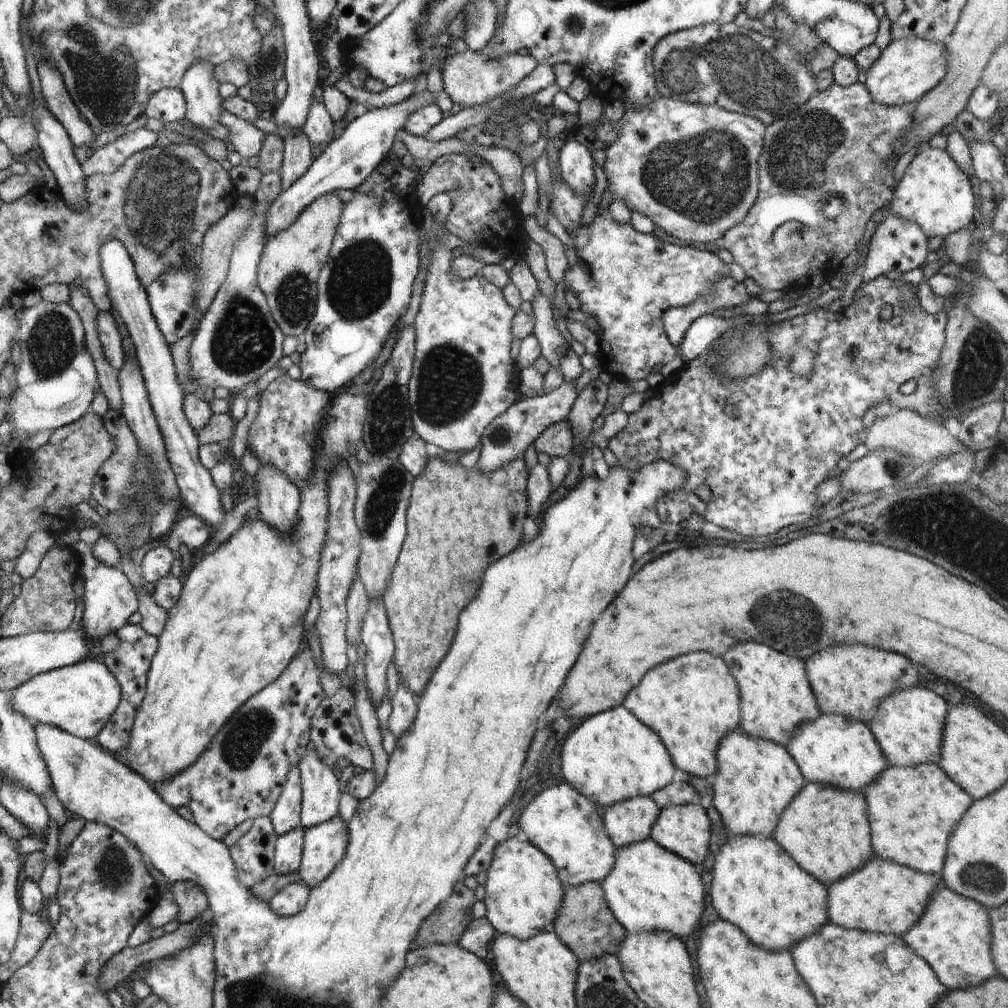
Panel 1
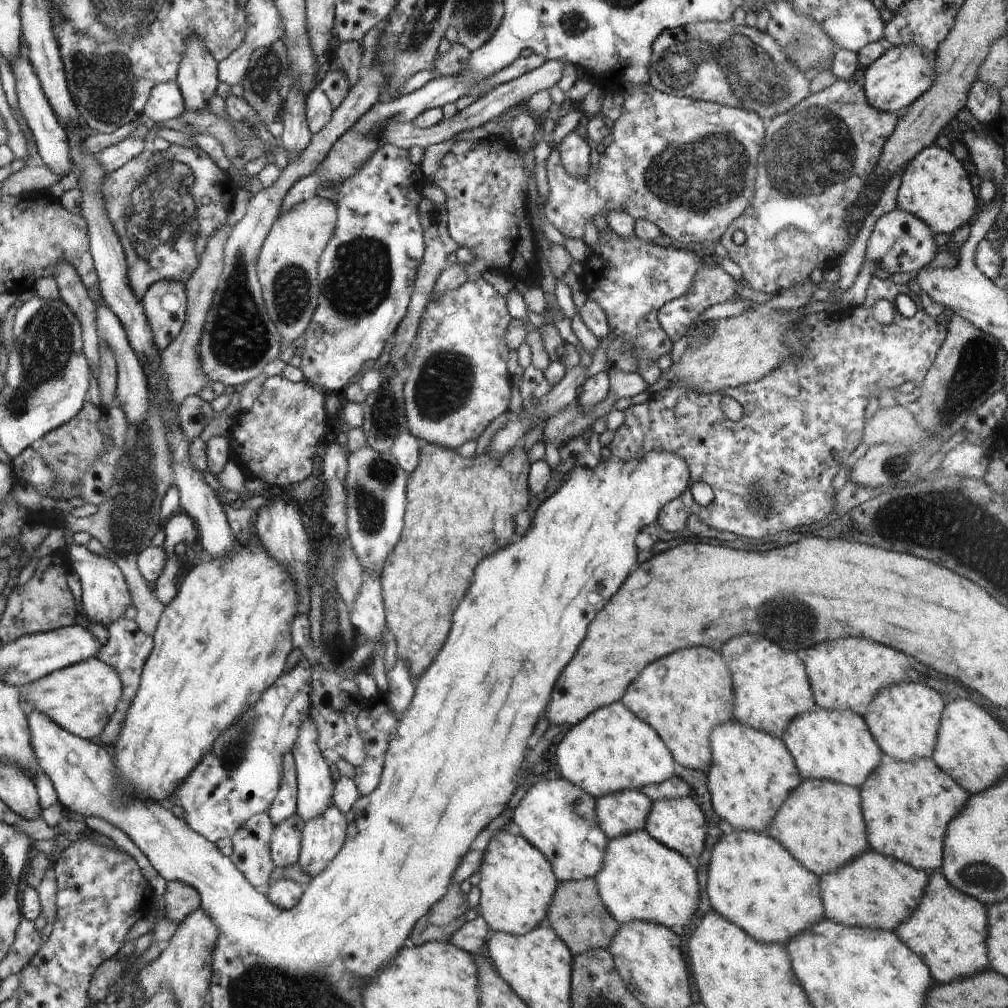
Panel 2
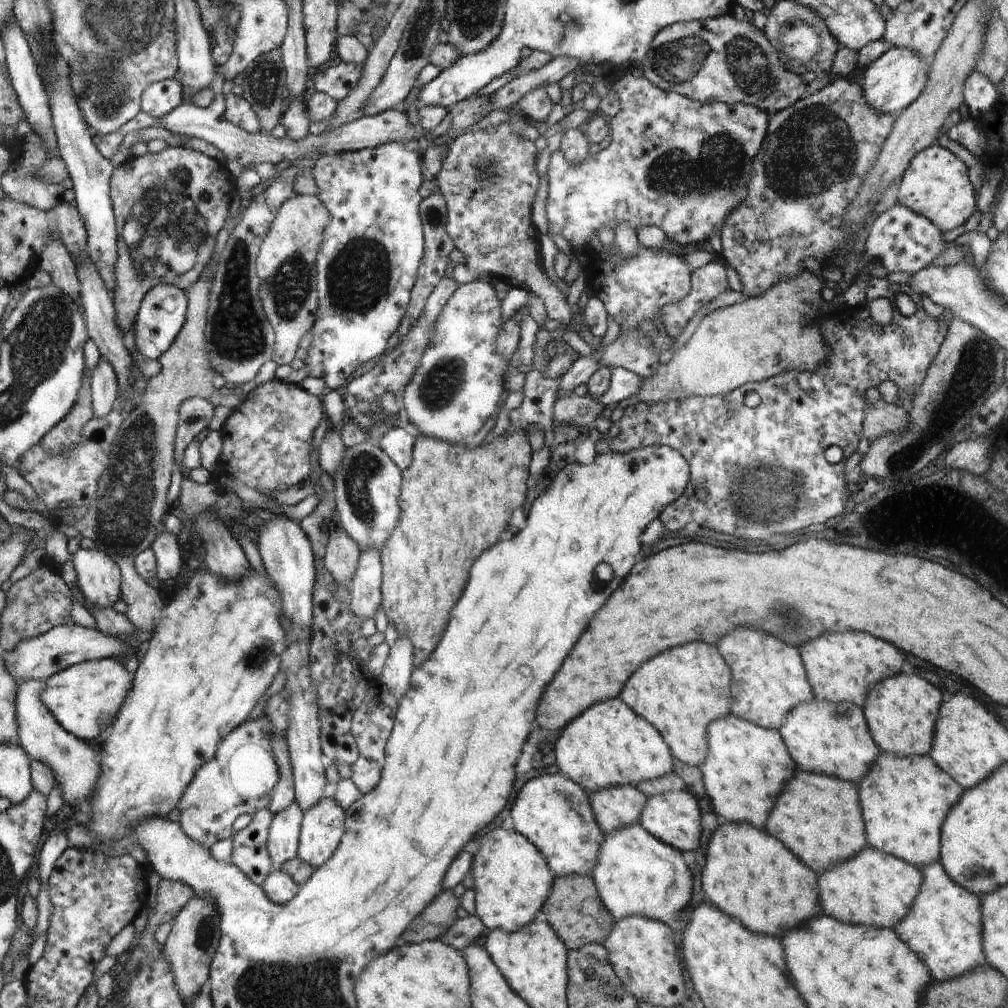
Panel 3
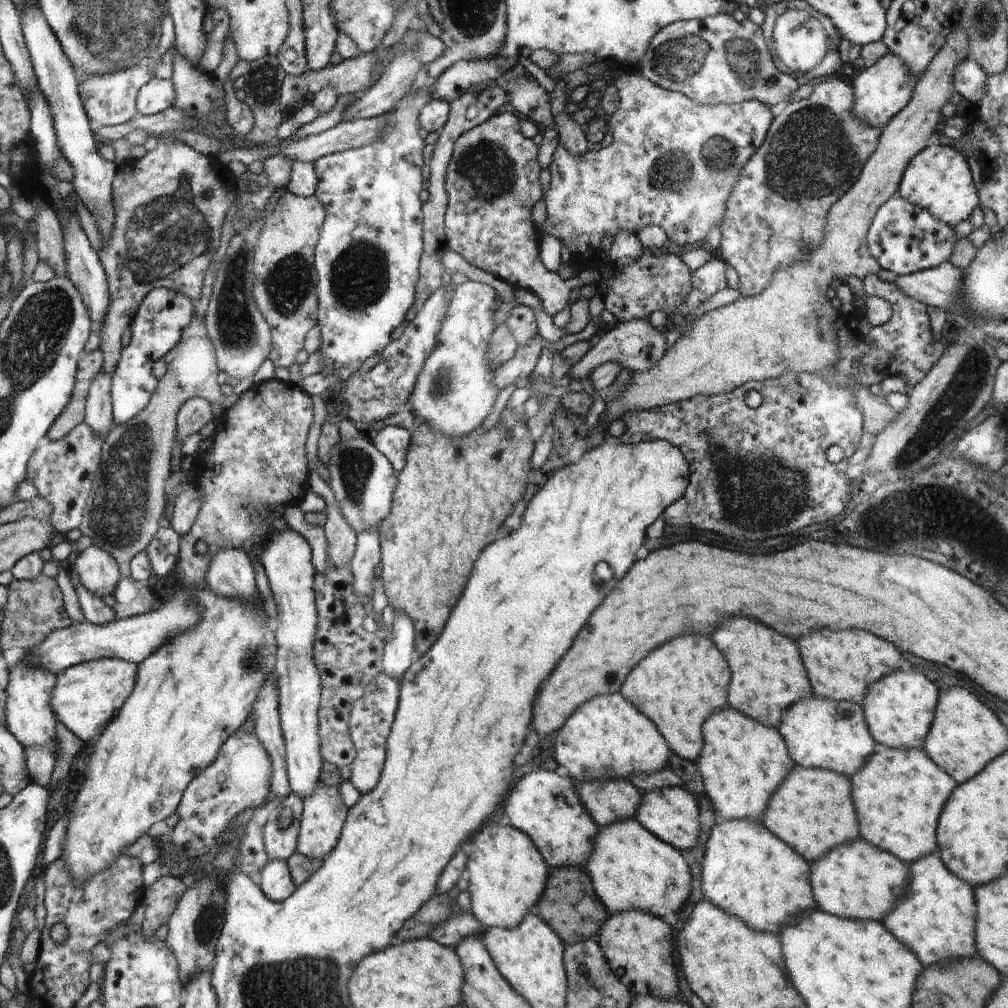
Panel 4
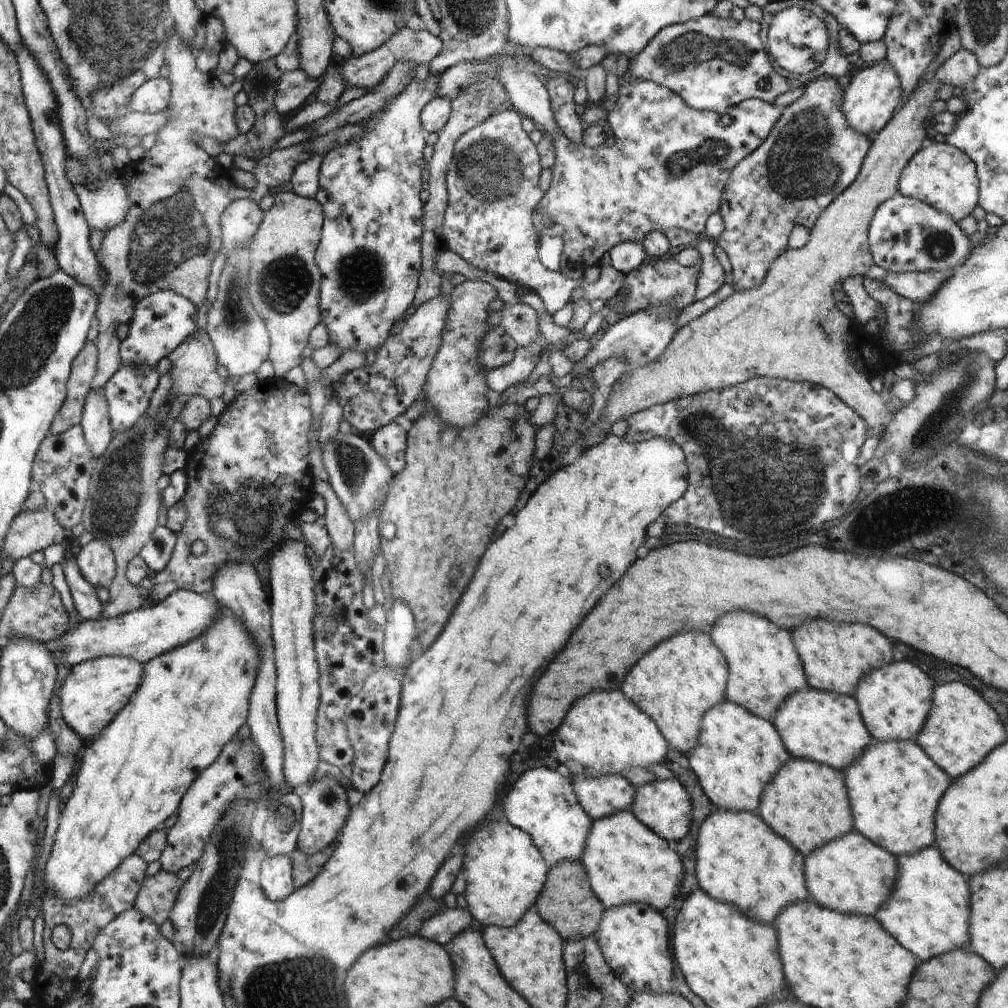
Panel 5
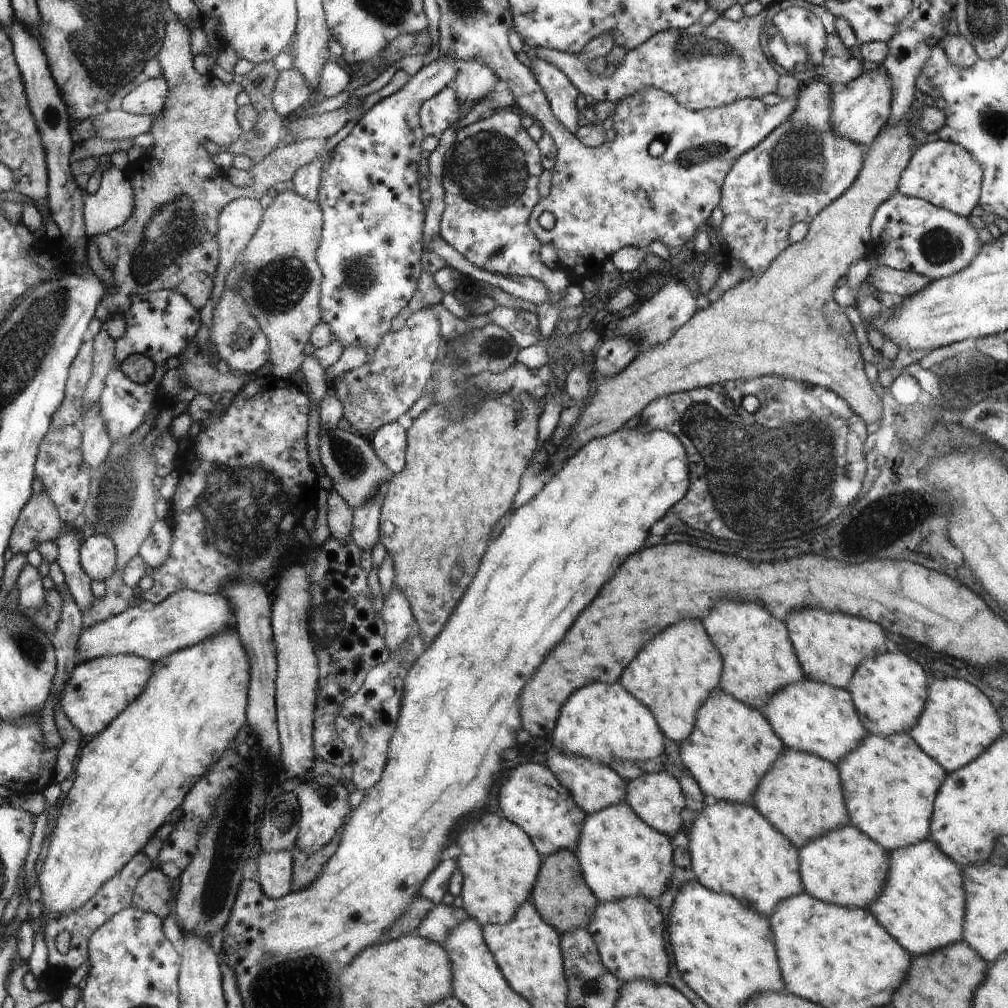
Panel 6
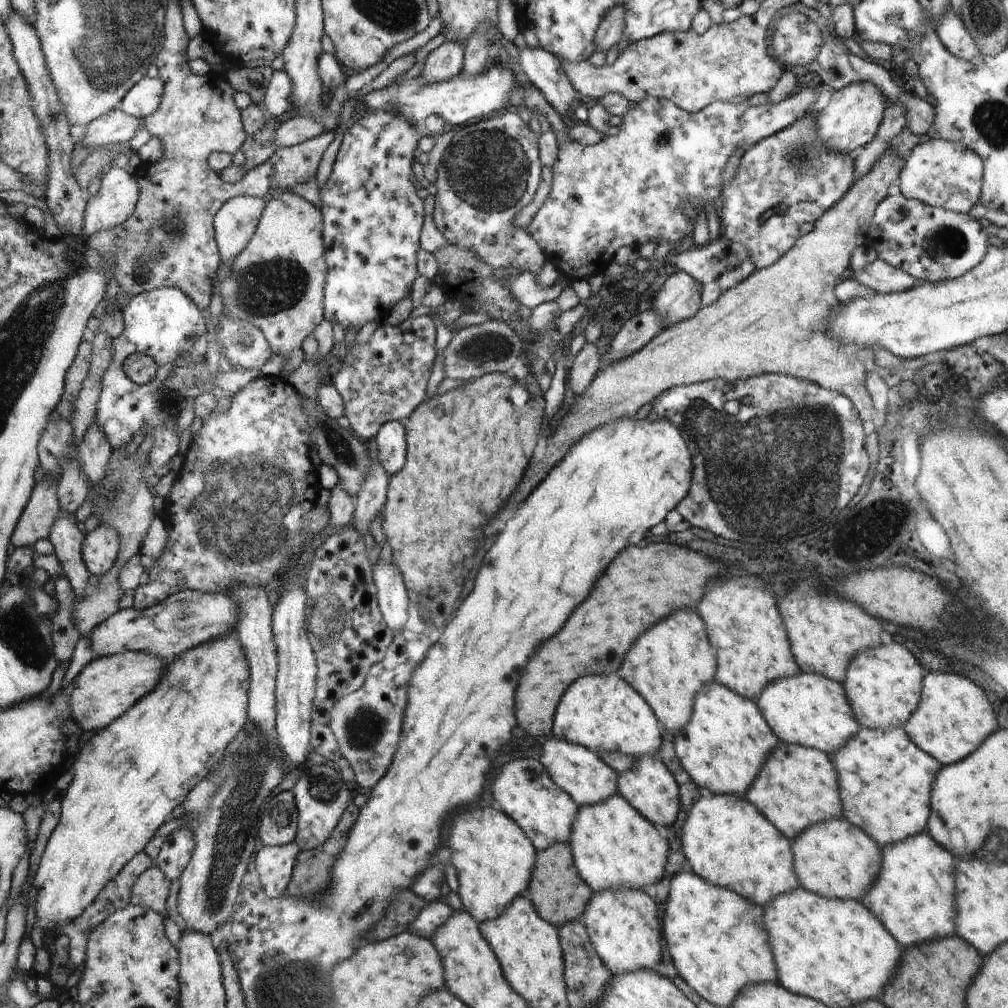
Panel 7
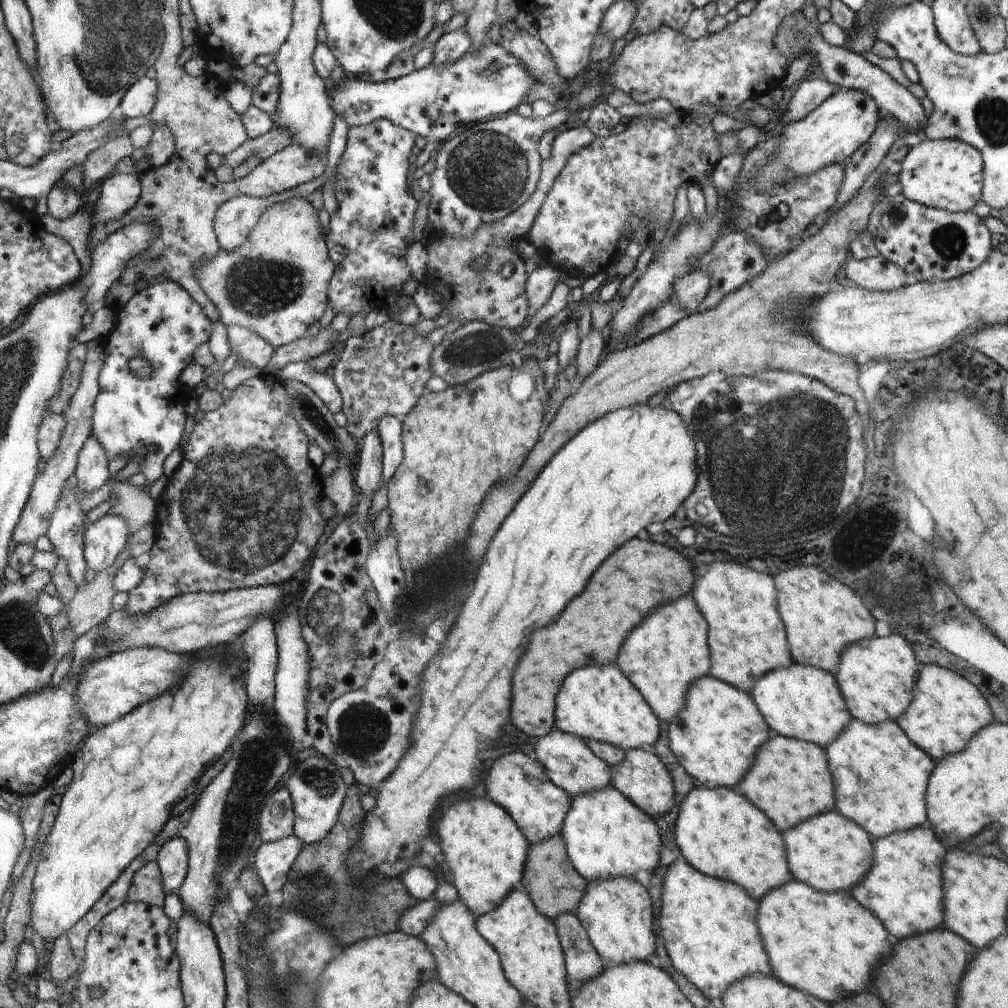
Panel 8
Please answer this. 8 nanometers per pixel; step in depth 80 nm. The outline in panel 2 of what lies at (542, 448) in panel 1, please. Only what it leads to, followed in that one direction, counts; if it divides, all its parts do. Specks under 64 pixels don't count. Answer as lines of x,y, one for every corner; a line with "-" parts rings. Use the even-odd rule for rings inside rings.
609,391
607,398
599,402
595,409
587,415
581,413
581,408
576,400
572,407
565,408
562,412
555,414
546,421
542,442
545,446
547,441
559,448
561,445
569,442
569,440
572,440
572,438
590,429
598,417
604,416
604,414
615,408
614,403
618,399
612,391

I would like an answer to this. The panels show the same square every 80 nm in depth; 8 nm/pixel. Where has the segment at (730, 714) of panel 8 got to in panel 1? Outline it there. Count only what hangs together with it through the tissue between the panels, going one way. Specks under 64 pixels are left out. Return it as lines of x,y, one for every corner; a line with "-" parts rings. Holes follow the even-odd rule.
742,728
727,734
716,753
717,771
713,779
713,805
728,832
772,838
784,809
805,787
806,780
786,747
758,739

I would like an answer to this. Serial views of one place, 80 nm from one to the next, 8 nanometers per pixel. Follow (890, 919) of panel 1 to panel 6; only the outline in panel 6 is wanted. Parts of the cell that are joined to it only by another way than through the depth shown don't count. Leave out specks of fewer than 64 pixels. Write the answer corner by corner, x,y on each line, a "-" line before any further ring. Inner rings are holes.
851,824
805,845
799,850
799,860
805,892
840,907
867,909
879,898
889,876
890,854

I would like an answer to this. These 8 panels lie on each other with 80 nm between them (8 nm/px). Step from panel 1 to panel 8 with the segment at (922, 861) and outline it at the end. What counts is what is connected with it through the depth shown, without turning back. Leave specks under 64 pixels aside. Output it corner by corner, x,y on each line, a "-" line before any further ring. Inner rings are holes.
852,718
841,735
823,749
828,772
834,780
835,810
859,824
871,836
872,841
928,825
926,789
937,764
904,734
896,722
887,720
881,725
869,725

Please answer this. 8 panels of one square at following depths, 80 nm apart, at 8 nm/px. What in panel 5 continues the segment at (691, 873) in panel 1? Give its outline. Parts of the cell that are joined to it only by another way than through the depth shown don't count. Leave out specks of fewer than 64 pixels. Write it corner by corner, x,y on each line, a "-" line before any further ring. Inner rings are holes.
630,810
594,822
581,864
604,908
639,903
662,913
678,897
682,882
682,860
673,845
641,824

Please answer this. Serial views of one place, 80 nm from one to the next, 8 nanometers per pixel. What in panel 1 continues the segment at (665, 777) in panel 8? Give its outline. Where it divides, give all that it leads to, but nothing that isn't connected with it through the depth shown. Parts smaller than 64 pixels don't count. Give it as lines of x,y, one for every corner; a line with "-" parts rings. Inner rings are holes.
680,805
661,809
657,821
652,825
651,838
660,846
676,853
700,868
707,859
710,844
711,822
702,805

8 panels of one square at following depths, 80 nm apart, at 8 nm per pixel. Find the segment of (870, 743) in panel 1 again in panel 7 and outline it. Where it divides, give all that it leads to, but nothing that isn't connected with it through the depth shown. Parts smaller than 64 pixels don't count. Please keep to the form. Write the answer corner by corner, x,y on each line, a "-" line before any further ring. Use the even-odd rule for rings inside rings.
800,672
793,677
775,680
763,688
755,703
780,741
818,749
830,759
861,727
842,684
821,674

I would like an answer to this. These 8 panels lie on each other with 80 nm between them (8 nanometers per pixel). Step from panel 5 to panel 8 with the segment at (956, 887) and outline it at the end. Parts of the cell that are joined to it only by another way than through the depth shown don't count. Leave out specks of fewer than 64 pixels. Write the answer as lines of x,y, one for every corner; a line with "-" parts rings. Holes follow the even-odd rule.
929,826
916,827
903,833
892,833
872,841
873,865
868,874
849,892
864,908
877,916
896,941
944,928
943,864
947,849

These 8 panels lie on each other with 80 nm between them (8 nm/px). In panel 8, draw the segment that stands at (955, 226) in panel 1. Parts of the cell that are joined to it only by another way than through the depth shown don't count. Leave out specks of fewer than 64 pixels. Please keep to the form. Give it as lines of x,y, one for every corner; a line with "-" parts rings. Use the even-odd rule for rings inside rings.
927,139
914,146
901,165
902,195
928,208
969,212
982,201
983,161
980,152
957,139

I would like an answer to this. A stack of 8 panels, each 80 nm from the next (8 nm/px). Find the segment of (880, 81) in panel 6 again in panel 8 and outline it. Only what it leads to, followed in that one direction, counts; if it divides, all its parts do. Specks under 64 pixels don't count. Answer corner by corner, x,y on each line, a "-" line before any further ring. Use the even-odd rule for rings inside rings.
855,89
837,90
808,116
778,131
778,154
758,172
758,188
768,192
772,186
784,182
788,176
802,176
818,172
826,164
842,164
874,134
879,116
876,102

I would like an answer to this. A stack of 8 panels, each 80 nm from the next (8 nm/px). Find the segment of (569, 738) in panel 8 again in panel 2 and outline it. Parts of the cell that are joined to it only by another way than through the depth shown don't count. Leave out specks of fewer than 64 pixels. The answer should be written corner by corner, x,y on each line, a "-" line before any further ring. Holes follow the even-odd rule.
622,791
596,799
599,824
610,839
645,828
651,801
642,791

